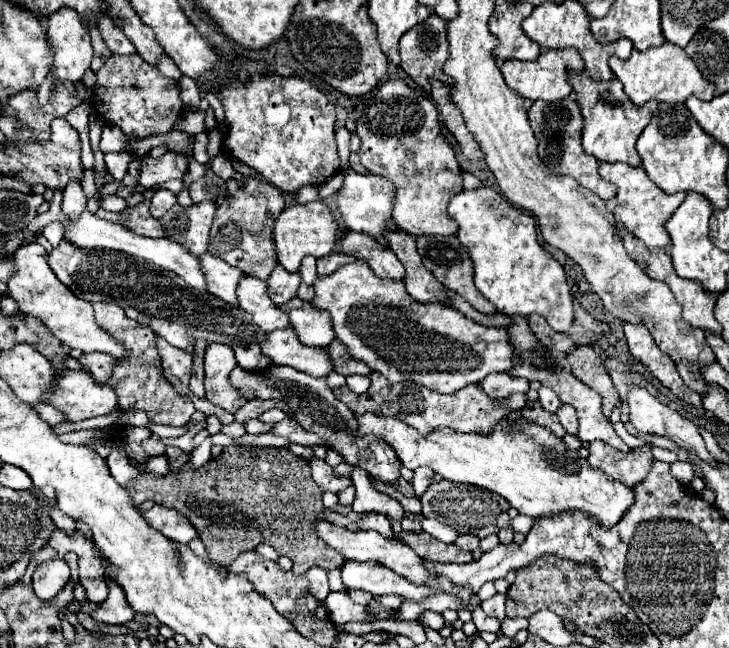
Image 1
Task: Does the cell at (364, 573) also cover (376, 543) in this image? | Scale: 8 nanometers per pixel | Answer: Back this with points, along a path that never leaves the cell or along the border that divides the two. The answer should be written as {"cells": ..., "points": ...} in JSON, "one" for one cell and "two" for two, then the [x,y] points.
{"cells":"two","points":[[345,561],[355,560],[361,563],[373,562],[381,564],[383,567],[396,572],[397,575],[408,579],[409,583],[414,583],[418,586]]}

